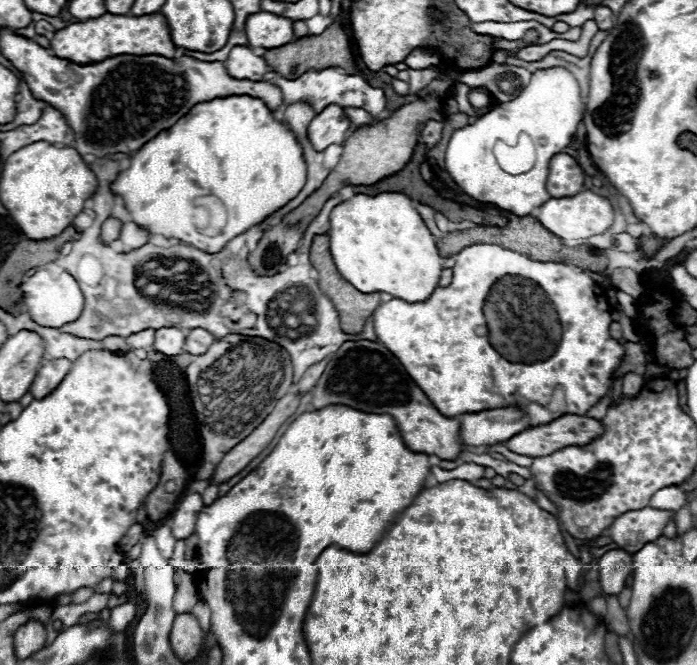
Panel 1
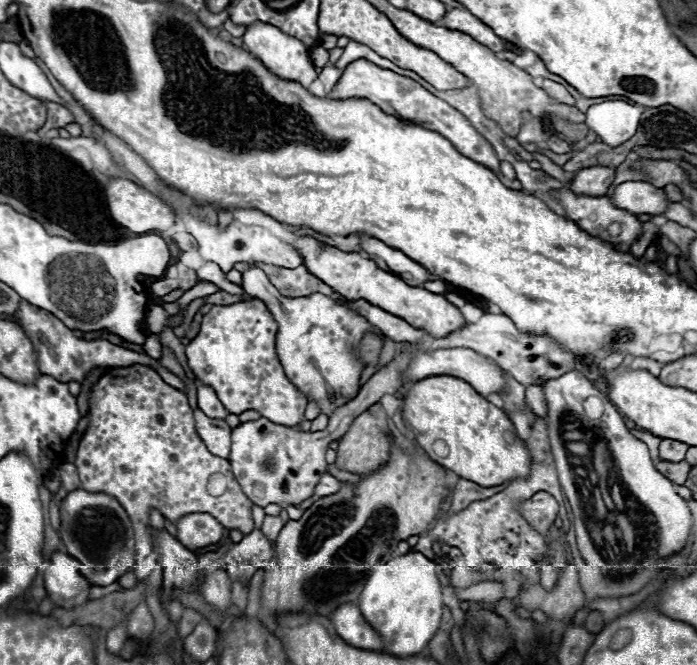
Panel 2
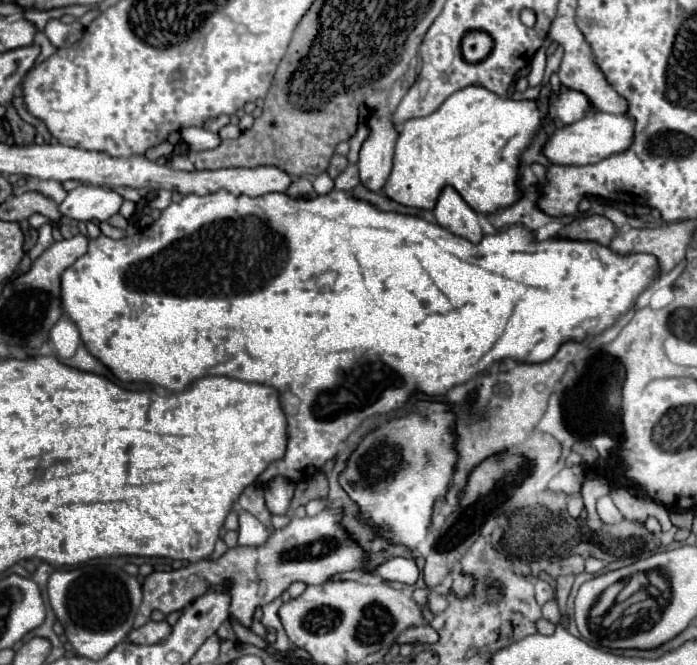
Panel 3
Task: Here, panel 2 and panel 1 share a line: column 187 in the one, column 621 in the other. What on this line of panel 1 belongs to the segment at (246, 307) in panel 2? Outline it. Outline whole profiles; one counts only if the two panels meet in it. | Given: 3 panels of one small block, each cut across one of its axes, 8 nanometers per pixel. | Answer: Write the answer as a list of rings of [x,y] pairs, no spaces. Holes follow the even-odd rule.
[[[472,244],[462,248],[456,256],[456,264],[452,268],[452,282],[448,286],[436,286],[426,302],[406,302],[400,298],[392,298],[380,304],[374,314],[374,330],[378,340],[402,362],[404,370],[410,378],[424,390],[424,394],[432,400],[432,404],[448,418],[482,412],[506,404],[518,404],[532,416],[532,426],[544,424],[550,418],[544,416],[548,412],[548,404],[552,400],[554,388],[560,384],[564,390],[566,408],[564,414],[584,416],[588,408],[592,408],[608,390],[610,376],[618,368],[620,358],[624,356],[622,344],[618,344],[610,336],[610,314],[612,308],[606,300],[604,288],[600,288],[590,276],[580,272],[580,268],[560,262],[536,262],[524,254],[494,246],[494,244]],[[504,276],[504,286],[516,286],[516,302],[524,302],[524,318],[526,318],[526,364],[512,364],[502,358],[488,338],[488,324],[482,312],[484,300],[488,296],[490,286]],[[534,284],[540,286],[546,294],[544,298],[534,298]]]

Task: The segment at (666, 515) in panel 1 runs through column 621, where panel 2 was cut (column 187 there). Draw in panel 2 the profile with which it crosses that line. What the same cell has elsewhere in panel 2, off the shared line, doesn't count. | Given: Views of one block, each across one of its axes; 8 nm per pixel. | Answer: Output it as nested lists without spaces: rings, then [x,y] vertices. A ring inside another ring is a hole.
[[[200,512],[182,516],[176,528],[178,528],[178,540],[188,550],[218,544],[224,536],[224,526],[210,514],[200,514]]]

